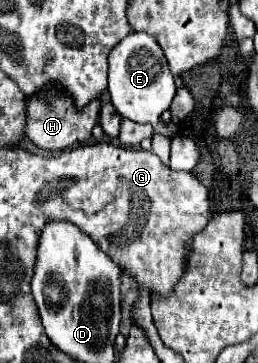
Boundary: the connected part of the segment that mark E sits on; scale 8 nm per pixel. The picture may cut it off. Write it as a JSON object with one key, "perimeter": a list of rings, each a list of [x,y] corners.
{"perimeter":[[[132,31],[108,55],[108,93],[116,111],[130,121],[160,127],[160,115],[170,107],[176,87],[162,47],[152,35]]]}

